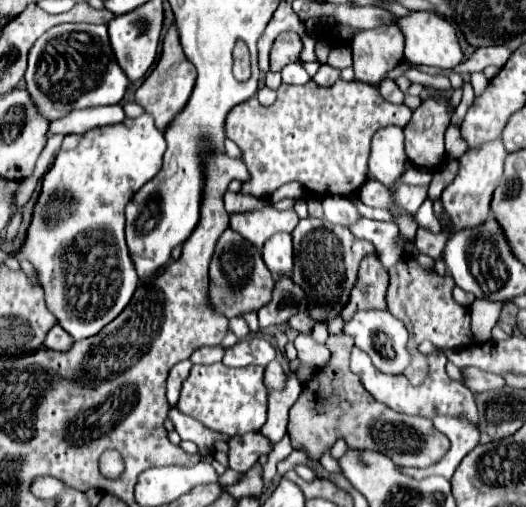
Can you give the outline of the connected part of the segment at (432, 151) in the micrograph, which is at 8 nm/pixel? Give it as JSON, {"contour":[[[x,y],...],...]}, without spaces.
{"contour":[[[430,97],[422,101],[422,105],[414,111],[410,123],[404,127],[406,135],[406,155],[412,163],[424,169],[436,169],[434,165],[442,163],[444,159],[444,131],[450,125],[450,113],[446,109],[444,97]]]}

